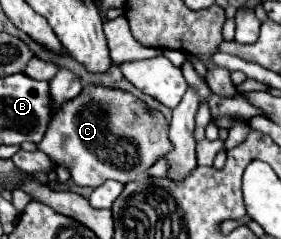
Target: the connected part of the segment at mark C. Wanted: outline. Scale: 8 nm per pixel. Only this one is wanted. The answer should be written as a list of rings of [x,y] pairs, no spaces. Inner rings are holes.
[[[87,86],[75,100],[65,102],[63,110],[51,116],[39,150],[57,164],[71,170],[71,178],[79,186],[97,188],[107,180],[121,184],[133,182],[171,150],[165,116],[151,112],[141,100],[123,90],[103,86]]]

